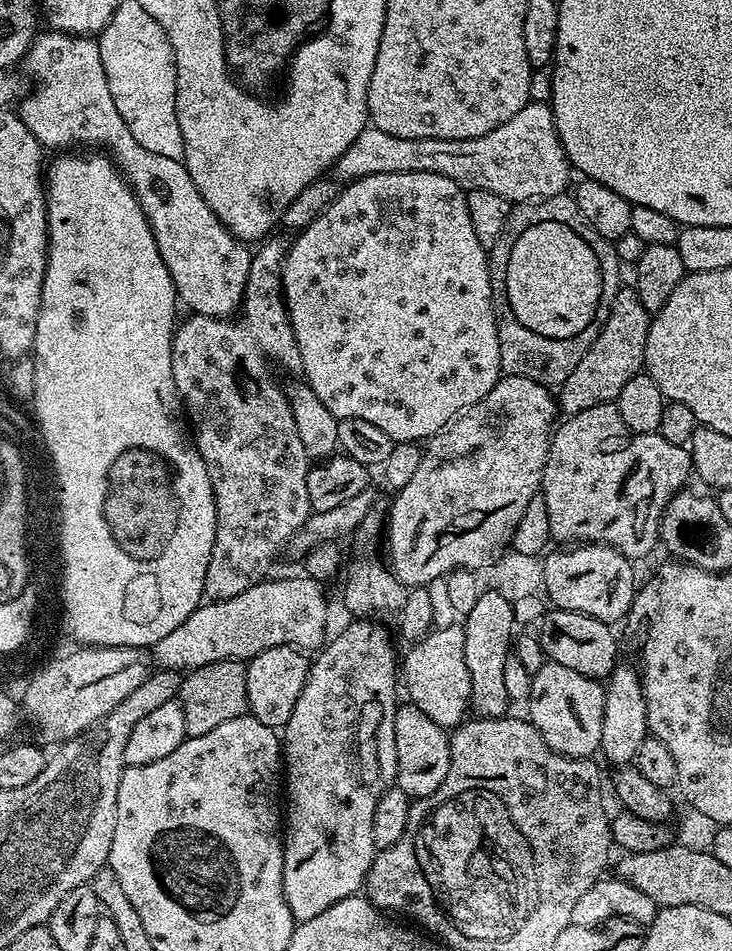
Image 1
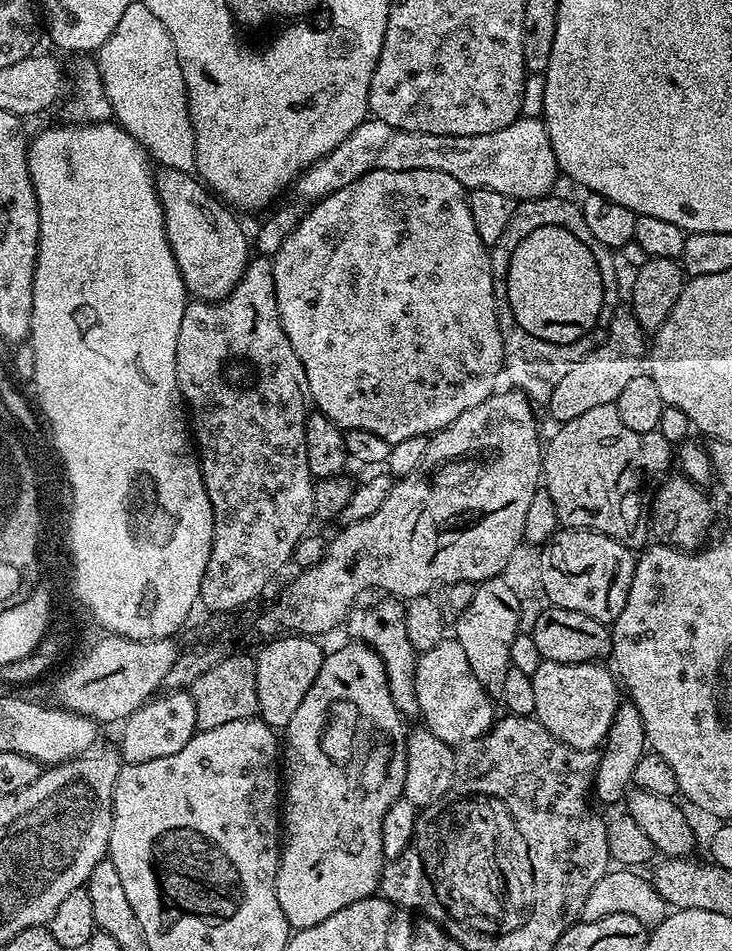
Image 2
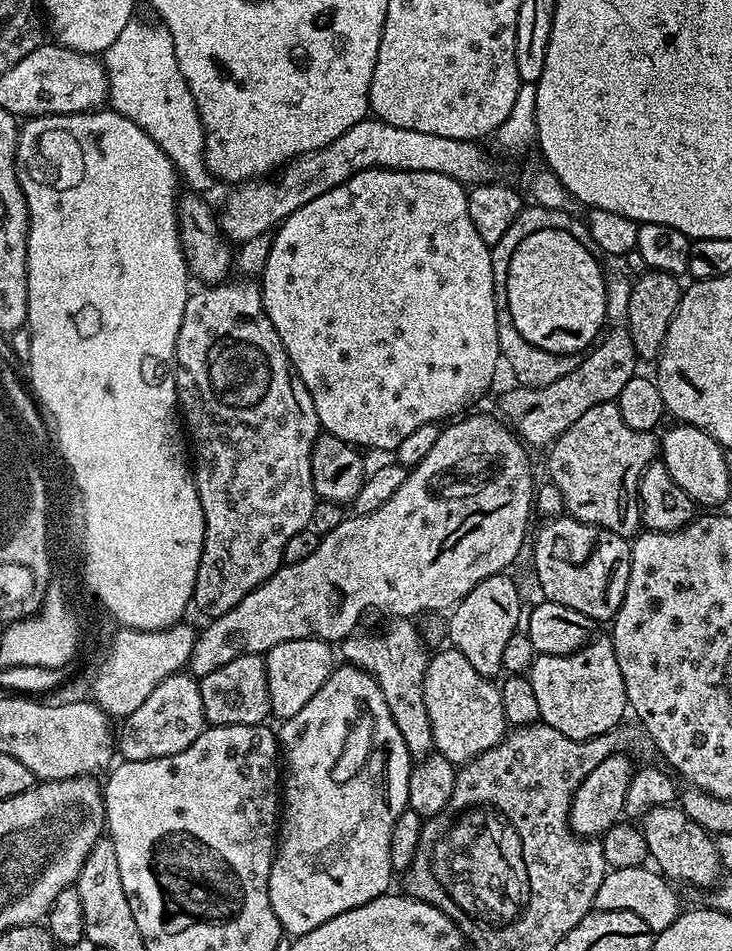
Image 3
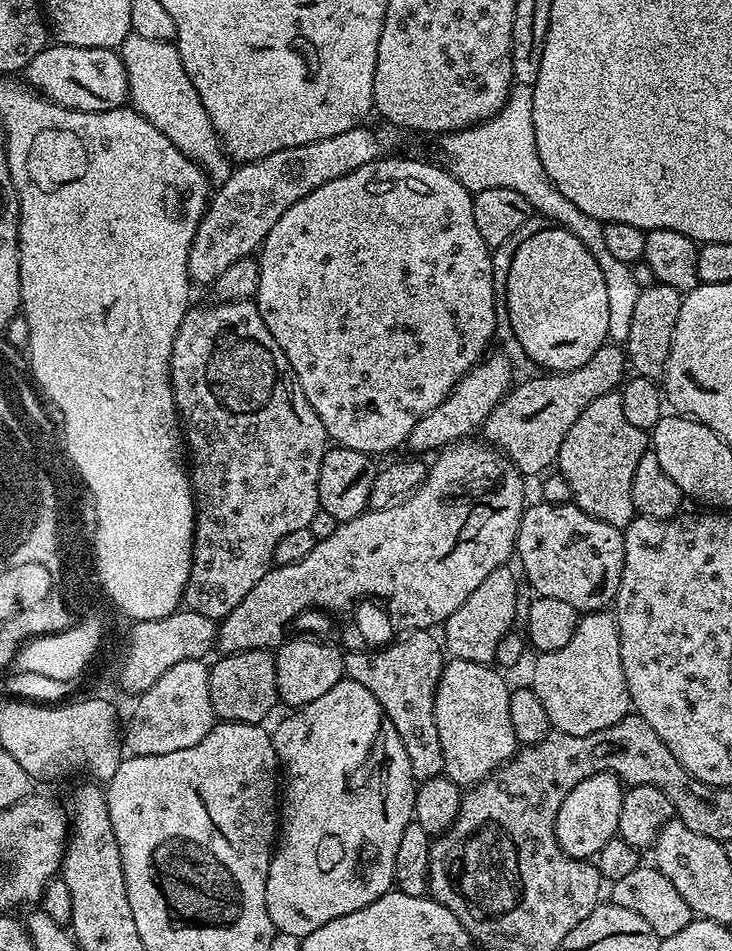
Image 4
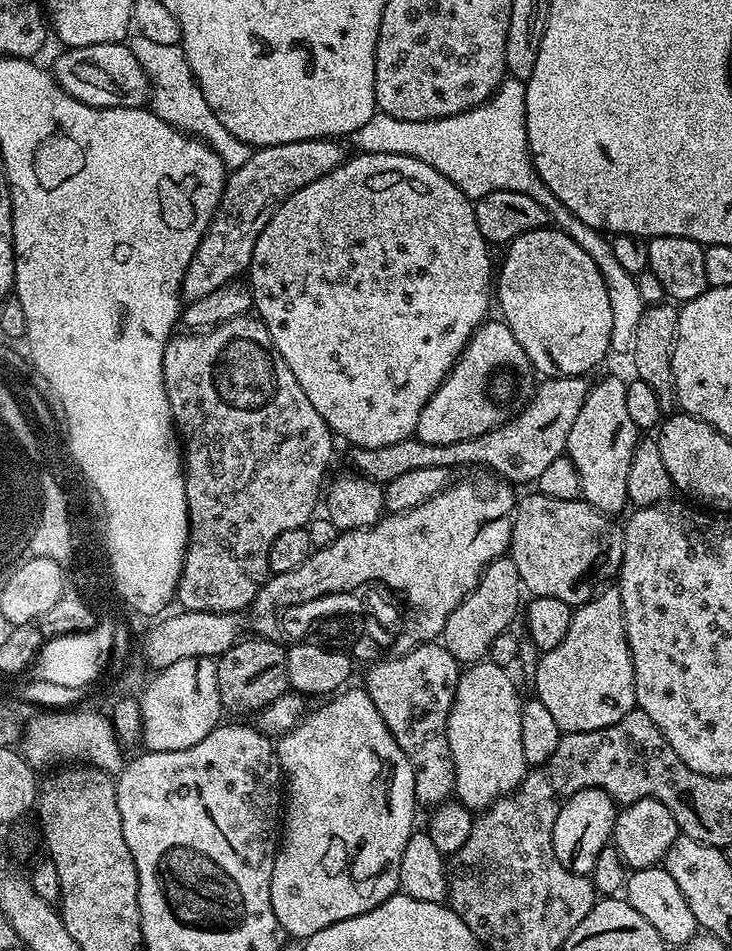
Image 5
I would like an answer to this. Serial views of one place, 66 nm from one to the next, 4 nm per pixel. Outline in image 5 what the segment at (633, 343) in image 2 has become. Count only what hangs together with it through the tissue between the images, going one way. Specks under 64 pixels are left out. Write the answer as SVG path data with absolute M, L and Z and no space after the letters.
M553 376L535 385L530 399L501 428L490 430L478 438L466 438L466 442L427 444L415 438L394 442L394 446L381 448L356 448L353 451L353 469L359 470L368 480L383 486L409 470L426 470L430 466L455 470L459 464L489 464L495 475L513 485L531 485L554 458L565 455L570 426L582 410L582 402L590 387L584 376Z

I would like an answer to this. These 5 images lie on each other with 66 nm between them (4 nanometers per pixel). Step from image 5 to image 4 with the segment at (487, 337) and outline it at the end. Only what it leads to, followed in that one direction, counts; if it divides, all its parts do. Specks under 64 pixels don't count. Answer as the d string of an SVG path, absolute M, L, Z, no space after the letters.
M503 354L485 355L479 364L475 364L462 379L456 383L451 394L438 406L434 406L434 410L430 410L430 414L426 414L418 422L418 426L414 426L414 430L410 430L406 441L407 447L412 447L416 454L424 454L420 452L439 453L448 447L449 444L456 443L457 440L463 440L471 437L475 430L483 429L486 418L494 406L498 406L498 402L508 395L513 387L512 372L514 373L514 365L507 356Z

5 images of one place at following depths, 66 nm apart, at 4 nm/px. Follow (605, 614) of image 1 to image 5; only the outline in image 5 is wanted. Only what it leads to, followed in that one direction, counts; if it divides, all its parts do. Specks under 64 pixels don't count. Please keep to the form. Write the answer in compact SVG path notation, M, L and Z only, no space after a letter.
M532 490L532 493L530 493L529 496L521 495L519 497L518 503L516 505L516 510L515 510L515 512L512 513L511 518L512 518L512 543L510 545L510 555L512 557L512 561L514 562L514 566L518 566L518 574L520 575L521 585L523 585L523 587L525 589L527 589L527 591L529 588L529 590L530 590L529 593L531 593L532 596L545 596L546 598L558 598L559 600L561 600L562 602L566 602L567 604L571 604L573 606L579 606L581 604L586 603L587 600L591 600L594 593L597 591L597 589L599 589L601 587L601 585L603 585L605 582L608 582L608 581L603 582L603 580L608 580L611 578L611 576L613 579L613 577L615 577L617 575L617 573L619 573L619 571L620 571L620 563L622 562L622 554L624 553L624 530L623 530L623 527L621 527L621 525L619 523L615 524L615 522L612 521L615 519L613 519L613 517L611 515L609 515L609 513L599 512L597 510L597 508L595 508L594 506L590 506L582 498L579 500L563 500L562 498L550 498L549 496L543 496L543 494L541 492L539 492L539 490Z

